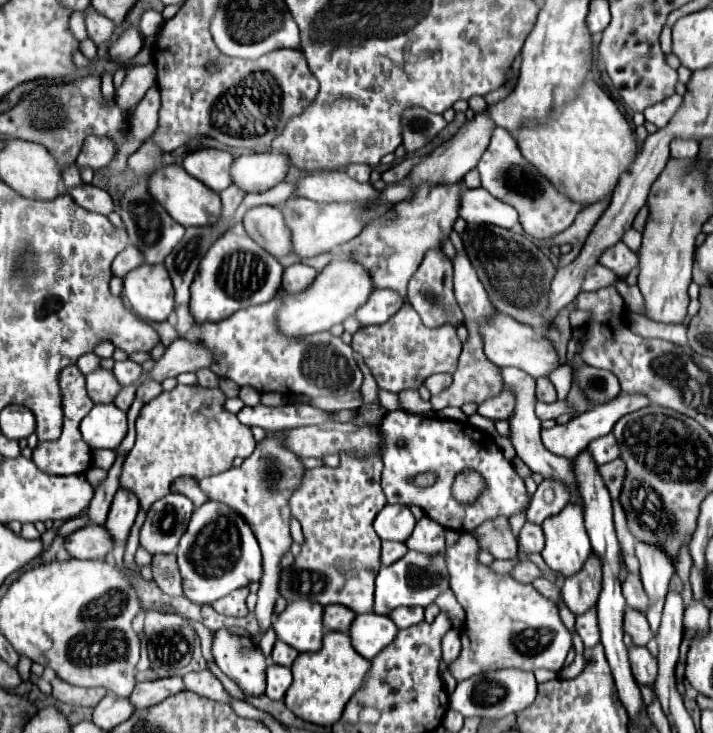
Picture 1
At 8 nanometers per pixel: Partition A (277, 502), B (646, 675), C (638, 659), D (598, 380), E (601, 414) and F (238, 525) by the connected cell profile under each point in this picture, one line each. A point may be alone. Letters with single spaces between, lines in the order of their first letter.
A
B C
D
E
F

